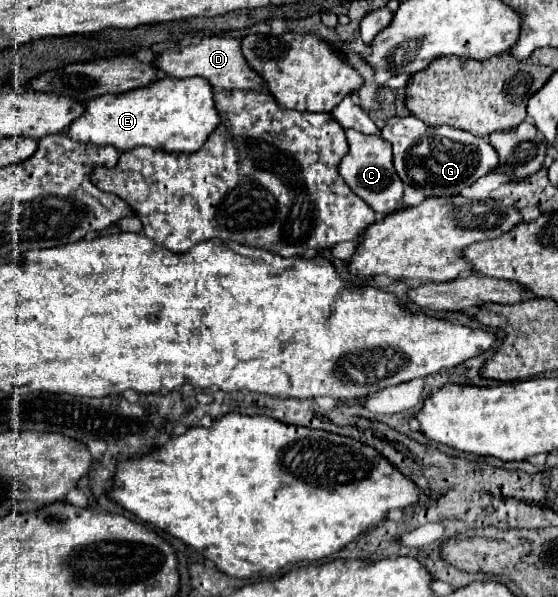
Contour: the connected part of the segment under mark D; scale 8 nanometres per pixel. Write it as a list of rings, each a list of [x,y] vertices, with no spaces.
[[[208,36],[200,44],[190,46],[174,46],[170,50],[164,50],[160,56],[156,56],[154,64],[174,78],[190,78],[190,76],[202,76],[206,78],[212,88],[224,88],[224,90],[258,90],[266,86],[264,78],[250,68],[246,62],[240,42],[230,36]]]

